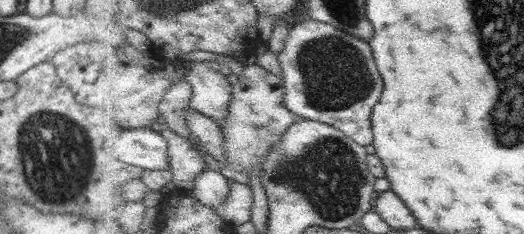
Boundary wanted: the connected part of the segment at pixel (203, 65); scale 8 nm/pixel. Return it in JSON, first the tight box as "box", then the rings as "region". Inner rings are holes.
{"box":[187,61,235,125],"region":[[[206,61],[196,62],[192,66],[187,80],[194,88],[191,108],[210,118],[215,118],[221,125],[228,124],[232,102],[235,98],[234,86],[228,80],[228,71],[214,70]]]}

